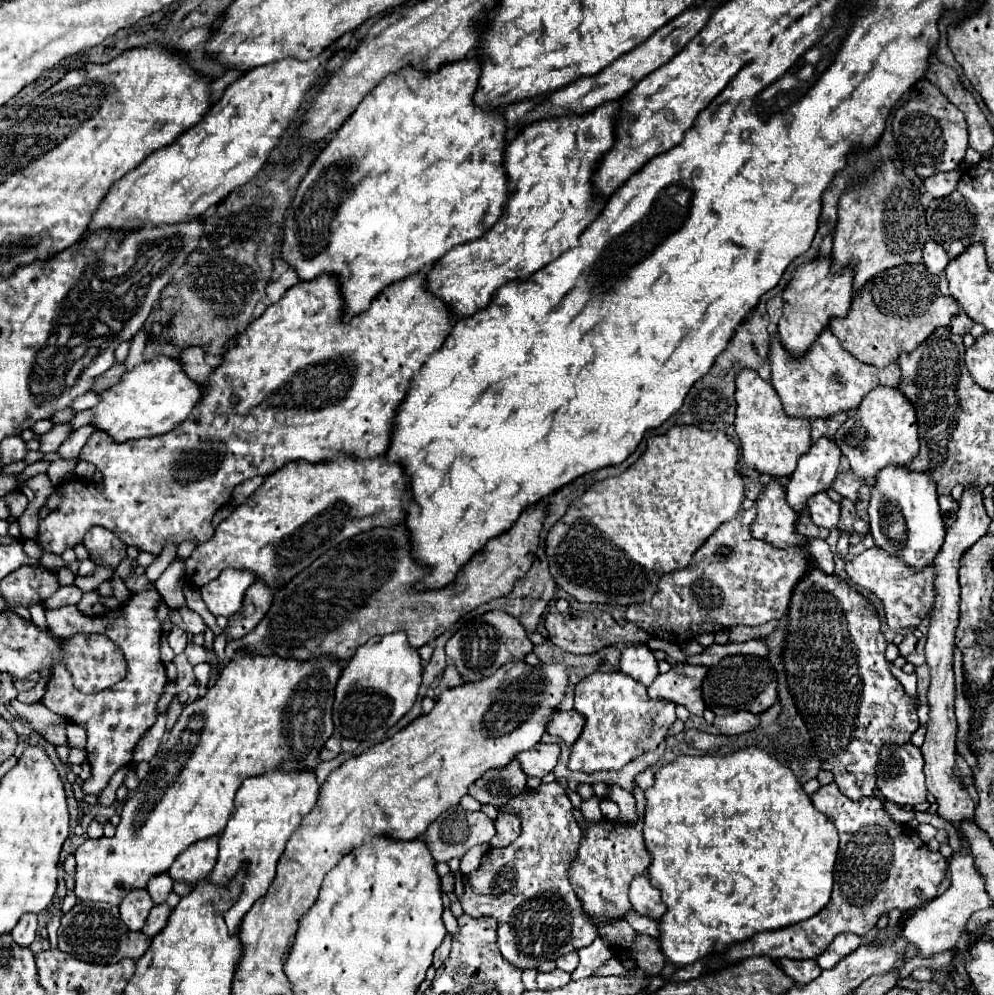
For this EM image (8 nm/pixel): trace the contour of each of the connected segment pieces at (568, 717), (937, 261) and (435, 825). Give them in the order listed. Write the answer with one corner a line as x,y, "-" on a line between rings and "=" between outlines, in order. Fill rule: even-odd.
571,709
571,711
555,711
551,715
551,719
547,721
547,733
563,739
571,747
577,741
577,737
581,735
583,725
585,725
585,719
575,709
=
927,241
923,247
923,263
931,273
943,273
949,257
945,249
941,249
941,245
937,245
935,241
=
455,805
441,813
425,831
425,843
435,861
449,861
453,857
461,859
471,847
489,843
495,835
495,823
483,811
465,811
461,805

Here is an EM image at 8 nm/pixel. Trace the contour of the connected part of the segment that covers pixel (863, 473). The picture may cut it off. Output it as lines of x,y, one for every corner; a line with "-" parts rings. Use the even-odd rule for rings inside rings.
877,387
863,397
849,419
837,429
835,443
851,463
851,471
861,479
875,477
885,465
909,465
919,451
917,417
913,405
897,387

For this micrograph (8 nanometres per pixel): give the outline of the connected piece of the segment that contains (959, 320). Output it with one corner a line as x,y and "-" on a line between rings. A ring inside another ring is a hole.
959,311
959,313
953,317
953,321
949,323
951,333
957,333
957,335
965,335
965,333
969,333
971,327
973,327
973,321
971,321
963,311

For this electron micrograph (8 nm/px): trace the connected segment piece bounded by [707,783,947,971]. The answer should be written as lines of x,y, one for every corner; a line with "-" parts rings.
829,783
813,793
811,801
821,813
831,817
841,835
831,901
811,919
777,931
761,931
747,941
733,943
721,955
711,953
707,961
711,971
717,971
725,965
735,965
737,961
753,955
769,955
771,959
819,957
839,933
851,931
865,935
877,925
881,915
887,915
893,909
903,911
919,907
937,895
937,889
947,873
947,859
941,853
931,853
915,829
895,823
883,811
883,803
877,797
851,801
835,783

